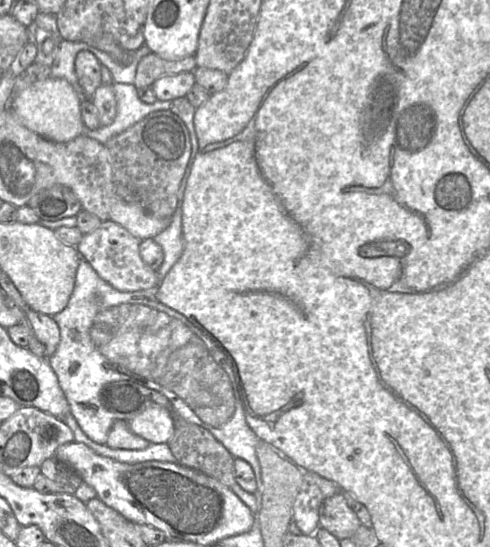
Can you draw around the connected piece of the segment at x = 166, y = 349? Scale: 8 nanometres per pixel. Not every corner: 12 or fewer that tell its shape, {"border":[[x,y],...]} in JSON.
{"border":[[84,260],[48,361],[81,430],[167,409],[184,467],[261,491],[258,438],[225,353]]}

